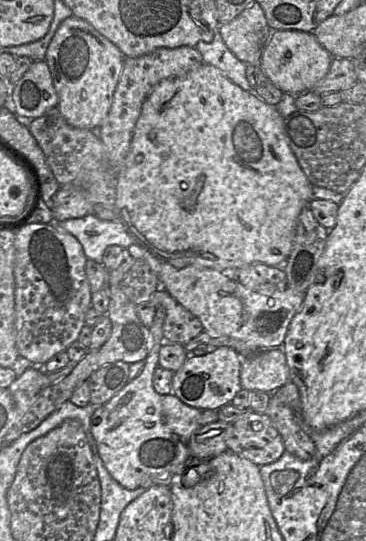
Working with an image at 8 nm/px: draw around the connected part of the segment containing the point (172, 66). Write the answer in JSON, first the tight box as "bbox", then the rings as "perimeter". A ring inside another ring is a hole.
{"bbox":[96,46,203,178],"perimeter":[[[182,46],[174,49],[159,48],[150,54],[136,58],[124,58],[122,72],[114,91],[108,115],[96,131],[102,141],[108,160],[115,168],[115,178],[130,149],[131,139],[142,105],[151,90],[162,80],[181,77],[203,63],[195,47]]]}

